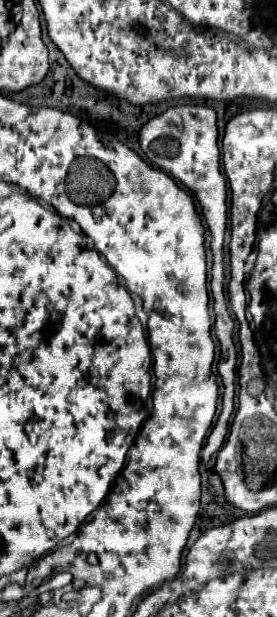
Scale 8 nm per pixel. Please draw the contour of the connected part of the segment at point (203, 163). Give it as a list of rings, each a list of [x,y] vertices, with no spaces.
[[[179,105],[171,107],[161,115],[149,119],[139,133],[141,149],[147,155],[149,163],[169,177],[185,185],[201,203],[203,217],[211,231],[211,251],[213,251],[213,269],[211,269],[211,293],[213,293],[213,311],[215,311],[215,335],[221,343],[221,361],[219,361],[219,375],[223,381],[223,409],[221,415],[207,437],[207,443],[201,451],[201,461],[207,463],[211,455],[215,455],[227,435],[227,423],[233,413],[233,397],[235,397],[235,377],[237,377],[237,347],[233,343],[235,323],[229,313],[229,299],[223,287],[225,283],[225,229],[227,229],[227,185],[225,177],[219,171],[219,147],[217,147],[217,125],[215,125],[215,111],[207,105]]]

